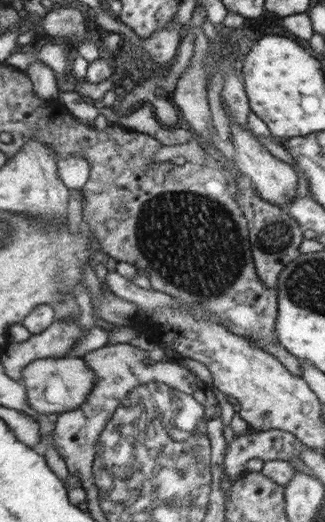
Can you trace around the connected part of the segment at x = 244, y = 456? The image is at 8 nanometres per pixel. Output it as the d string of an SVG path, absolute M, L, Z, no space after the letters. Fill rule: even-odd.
M278 429L249 430L230 442L225 454L225 471L228 482L240 481L244 462L250 458L266 460L290 460L298 457L305 446L293 435Z

